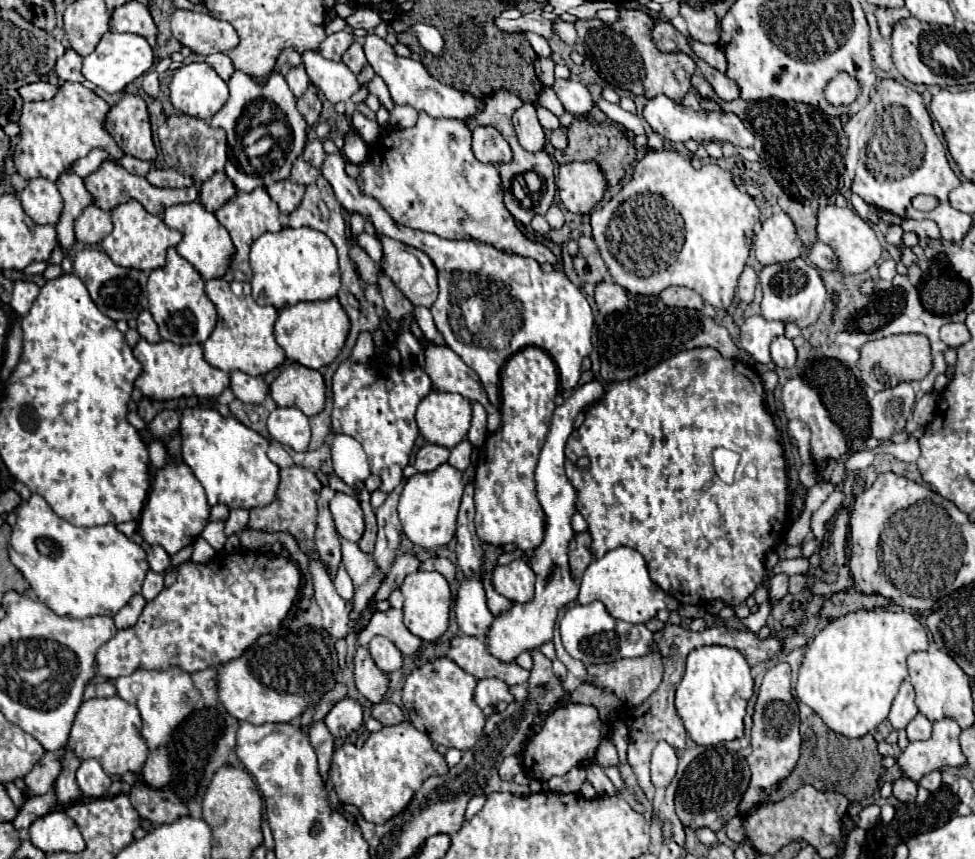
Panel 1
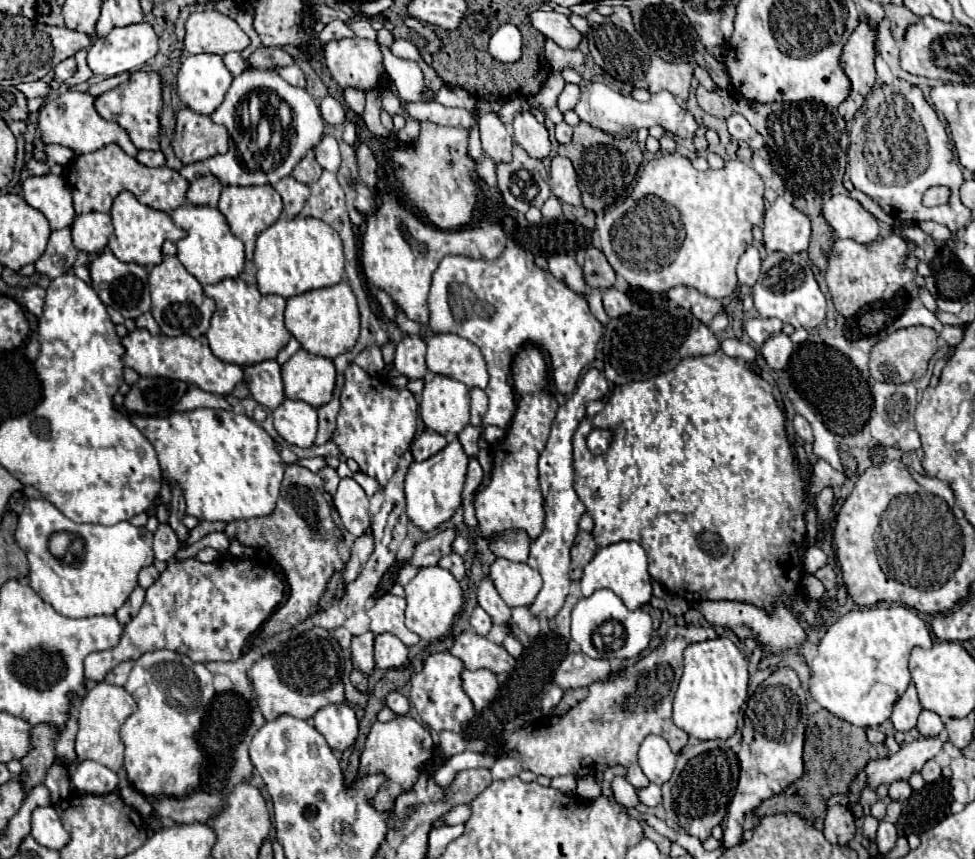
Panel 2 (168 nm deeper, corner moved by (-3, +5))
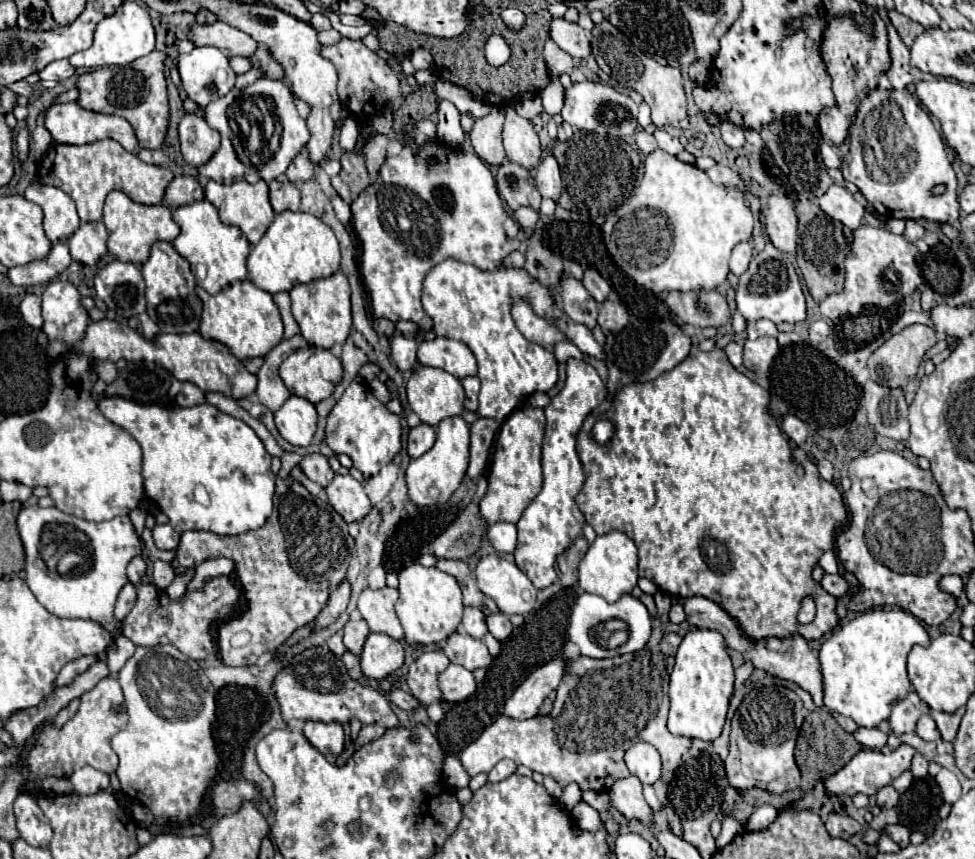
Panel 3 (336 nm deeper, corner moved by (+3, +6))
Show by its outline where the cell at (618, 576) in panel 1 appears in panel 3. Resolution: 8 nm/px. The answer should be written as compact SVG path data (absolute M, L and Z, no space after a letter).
M623 531L599 535L579 563L579 589L597 593L607 601L617 601L621 595L631 593L637 587L637 579L637 547Z

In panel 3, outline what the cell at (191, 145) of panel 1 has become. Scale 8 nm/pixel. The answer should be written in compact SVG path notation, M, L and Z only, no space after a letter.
M185 113L179 123L179 143L183 159L199 167L211 159L211 155L219 149L221 137L215 129L211 129L205 119L197 113Z

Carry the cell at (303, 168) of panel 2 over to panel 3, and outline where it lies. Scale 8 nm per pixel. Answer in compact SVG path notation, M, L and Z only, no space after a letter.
M303 149L295 159L293 163L289 165L287 169L287 179L291 183L303 183L303 181L309 181L313 175L315 175L315 165L309 161L309 155L307 155L307 149Z

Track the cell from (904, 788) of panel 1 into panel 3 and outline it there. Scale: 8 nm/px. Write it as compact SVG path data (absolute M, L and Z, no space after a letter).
M891 785L883 787L883 789L877 793L877 805L879 805L879 807L895 807L897 801L899 801L899 793L897 793Z

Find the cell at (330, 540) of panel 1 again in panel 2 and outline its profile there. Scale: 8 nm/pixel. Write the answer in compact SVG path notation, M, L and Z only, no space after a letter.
M325 466L325 468L321 468L319 472L319 478L323 480L323 488L325 488L325 492L329 492L331 496L335 494L335 490L337 490L337 484L339 484L339 474L333 470L333 468L329 468L329 466Z

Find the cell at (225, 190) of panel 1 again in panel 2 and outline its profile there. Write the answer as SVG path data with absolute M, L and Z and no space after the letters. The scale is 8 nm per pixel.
M207 174L189 184L185 198L187 198L187 202L191 202L195 206L217 206L221 188L223 188L223 184L215 176Z

